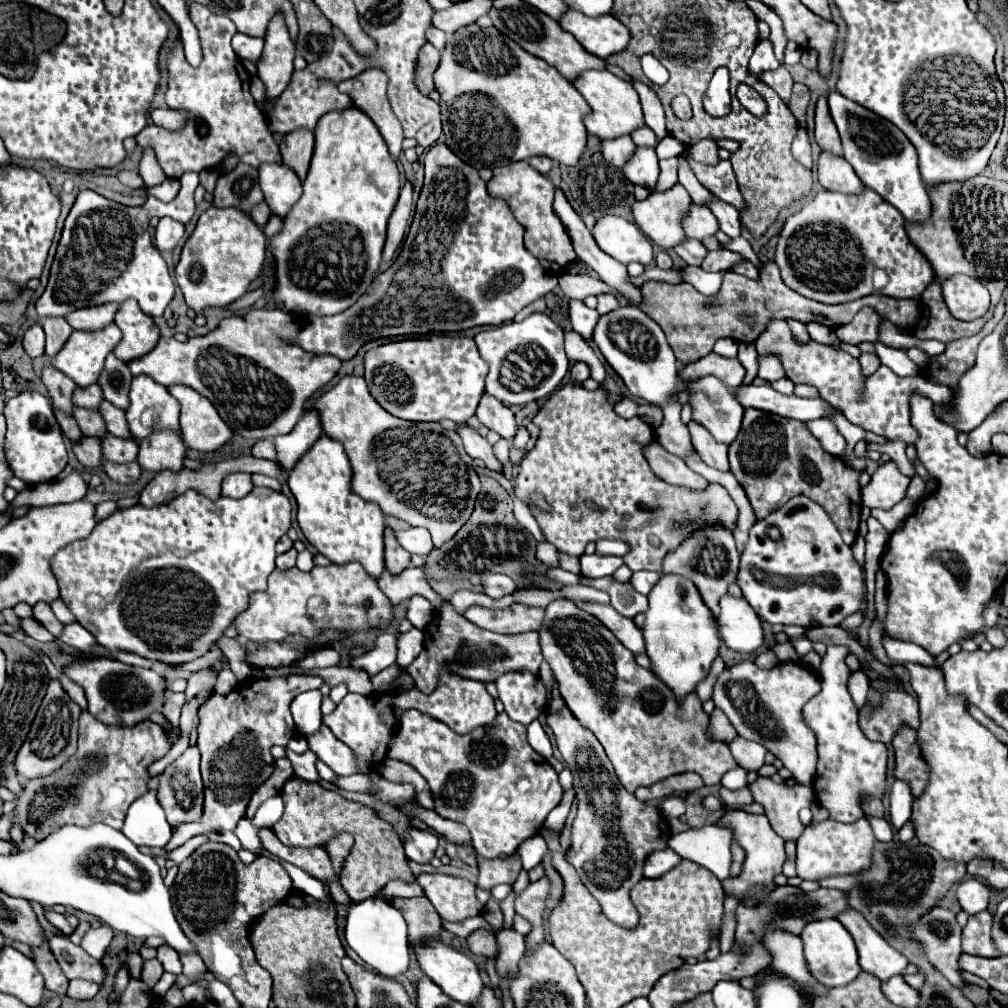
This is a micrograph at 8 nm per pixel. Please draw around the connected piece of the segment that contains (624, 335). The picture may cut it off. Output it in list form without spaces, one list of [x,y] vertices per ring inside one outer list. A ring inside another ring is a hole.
[[[619,307],[611,311],[609,315],[603,315],[595,327],[595,345],[607,359],[607,363],[613,367],[613,371],[623,379],[629,395],[645,399],[647,403],[655,403],[665,413],[663,425],[655,431],[655,439],[673,455],[687,455],[693,451],[691,437],[687,427],[681,423],[681,403],[677,401],[681,381],[679,381],[679,369],[677,359],[661,331],[661,327],[649,319],[639,307]]]

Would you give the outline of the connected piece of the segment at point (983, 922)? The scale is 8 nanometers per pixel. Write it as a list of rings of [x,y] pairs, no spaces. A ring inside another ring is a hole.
[[[989,911],[969,915],[969,923],[963,929],[963,951],[979,957],[995,957],[997,951],[989,935],[991,925],[993,925],[993,915]]]

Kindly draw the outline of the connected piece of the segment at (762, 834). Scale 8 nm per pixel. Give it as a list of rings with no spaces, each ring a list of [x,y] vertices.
[[[727,811],[727,813],[721,815],[721,819],[717,821],[717,825],[729,827],[731,833],[733,833],[733,839],[735,839],[735,841],[745,849],[745,853],[747,853],[741,875],[735,877],[735,879],[725,879],[725,881],[723,881],[723,889],[725,889],[727,893],[737,895],[737,899],[745,899],[745,893],[747,893],[751,887],[755,887],[755,885],[765,885],[767,889],[775,887],[773,877],[779,875],[781,869],[783,869],[785,851],[787,858],[794,860],[796,858],[796,841],[786,842],[785,849],[783,849],[783,839],[771,829],[769,819],[767,819],[765,815],[751,815],[751,813],[745,813],[745,811]]]

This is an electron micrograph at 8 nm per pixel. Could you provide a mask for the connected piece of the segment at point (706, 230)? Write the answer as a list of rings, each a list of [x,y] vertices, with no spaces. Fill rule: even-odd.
[[[691,203],[691,211],[683,215],[683,231],[687,237],[703,239],[715,235],[719,231],[719,225],[707,207],[699,207],[697,203]]]

